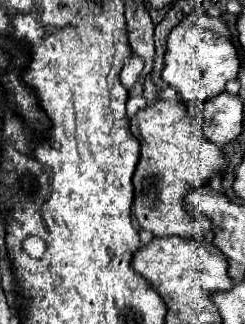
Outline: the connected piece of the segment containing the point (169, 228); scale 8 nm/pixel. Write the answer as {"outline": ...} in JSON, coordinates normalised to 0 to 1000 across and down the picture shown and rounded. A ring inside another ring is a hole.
{"outline":[[[637,309],[555,346],[571,432],[637,457],[637,481],[571,481],[547,531],[547,667],[571,704],[612,710],[629,728],[743,728],[800,735],[857,710],[857,679],[816,667],[784,673],[751,648],[751,599],[792,580],[849,568],[873,537],[906,537],[922,488],[906,463],[857,444],[816,401],[816,383],[759,370],[767,333],[735,309]]]}

